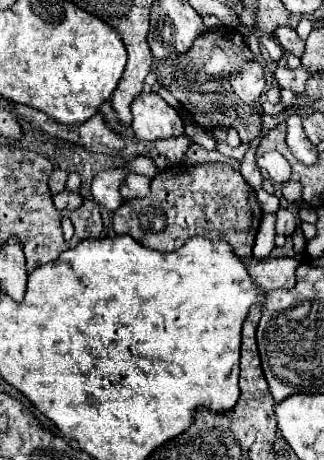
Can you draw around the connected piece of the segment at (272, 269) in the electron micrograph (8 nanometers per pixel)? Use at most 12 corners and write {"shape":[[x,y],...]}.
{"shape":[[294,257],[250,265],[250,275],[270,289],[294,289]]}

